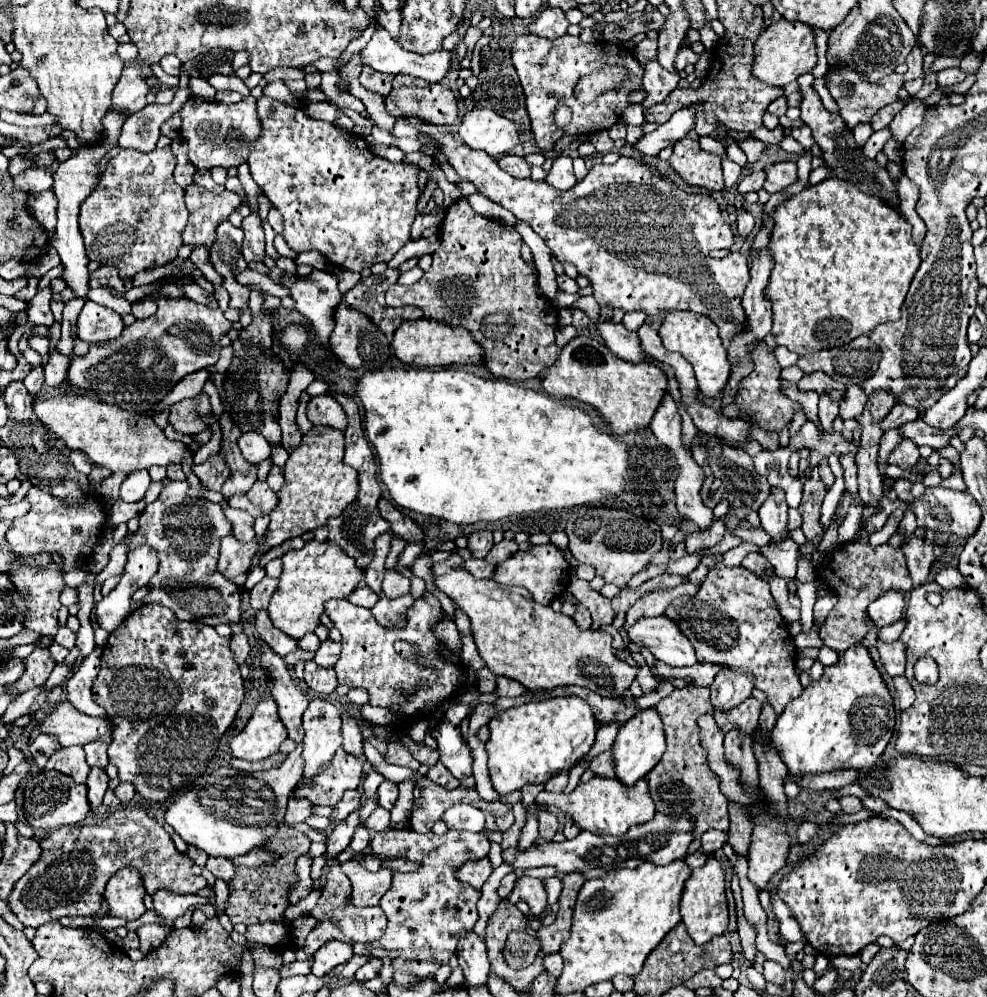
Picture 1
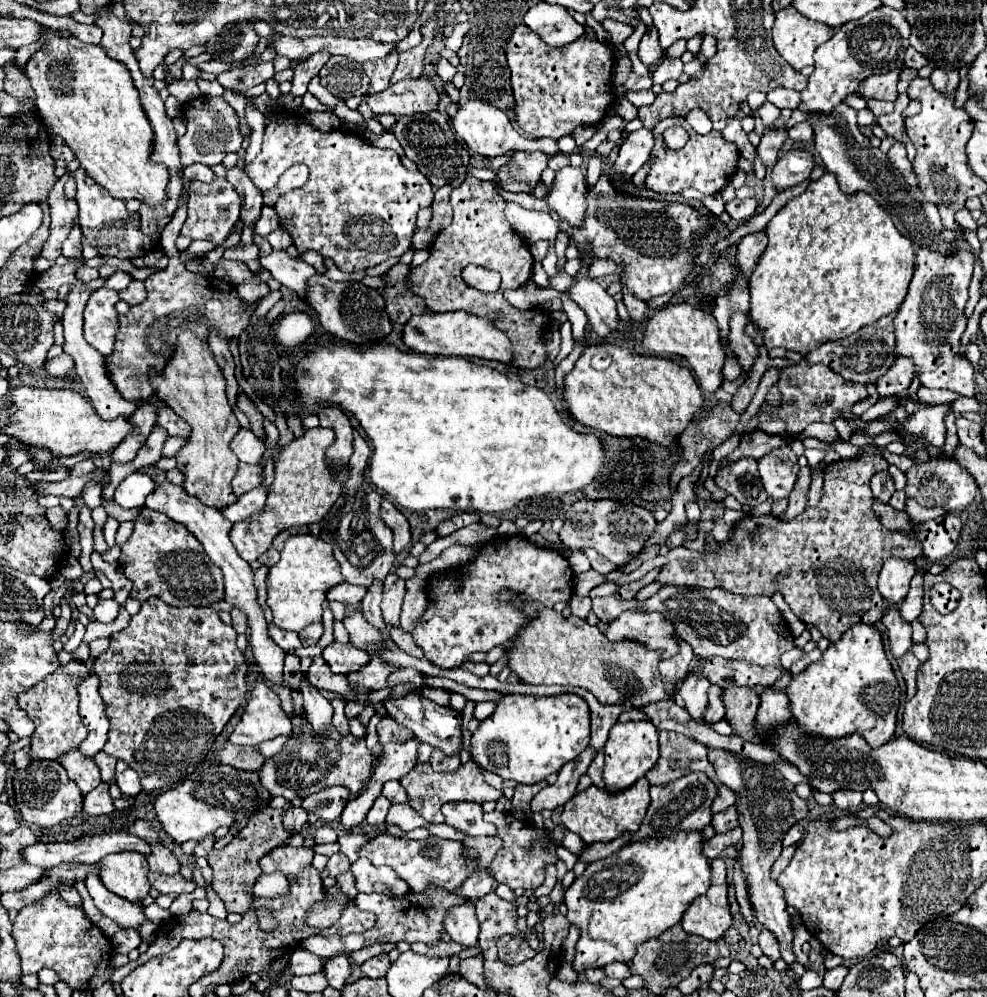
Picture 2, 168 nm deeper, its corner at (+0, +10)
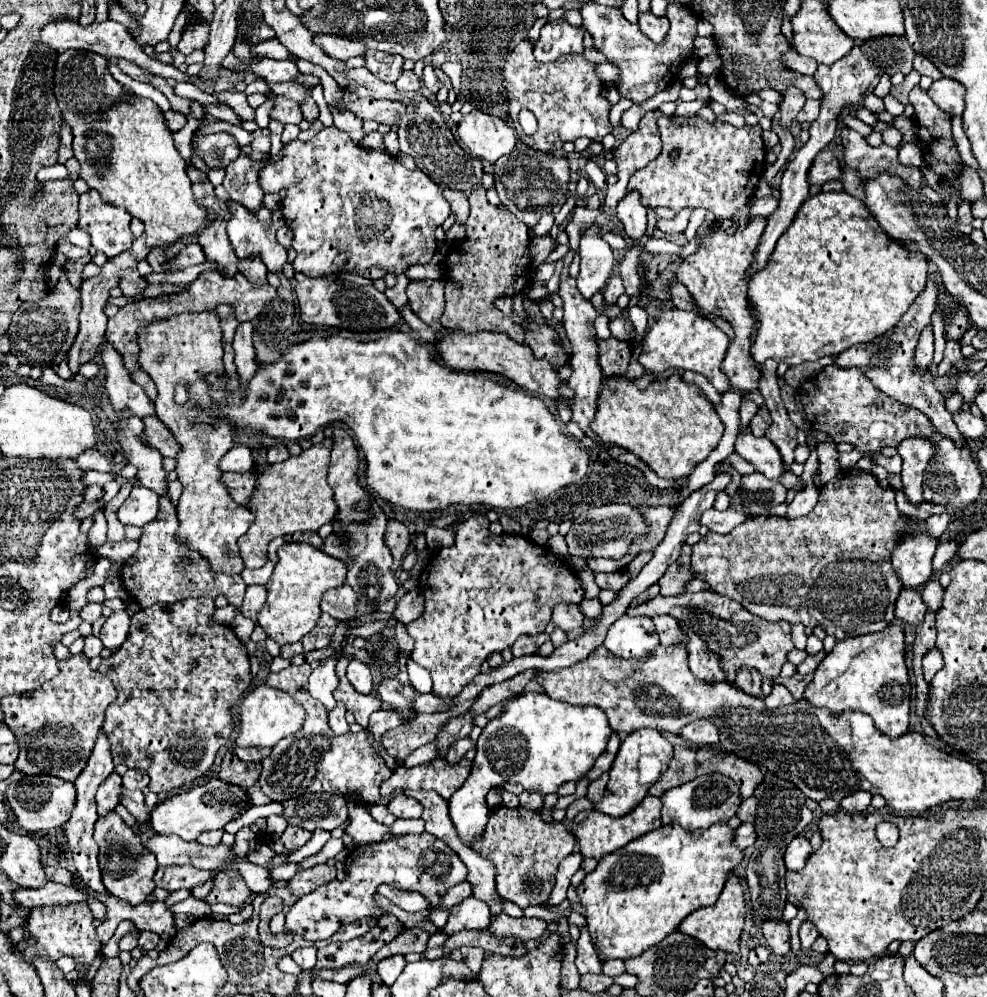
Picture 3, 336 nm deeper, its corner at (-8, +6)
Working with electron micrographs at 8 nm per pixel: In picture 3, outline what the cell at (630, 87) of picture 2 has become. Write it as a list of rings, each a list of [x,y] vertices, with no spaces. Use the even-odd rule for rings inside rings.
[[[588,2],[582,8],[584,28],[594,38],[594,46],[606,56],[606,62],[614,64],[620,70],[618,80],[616,80],[616,88],[622,88],[622,94],[626,98],[630,98],[634,104],[640,104],[640,102],[652,98],[660,90],[666,90],[666,86],[676,78],[680,64],[688,56],[692,56],[694,38],[698,36],[696,14],[682,4],[670,3],[667,6],[666,17],[670,23],[666,42],[664,44],[654,44],[652,40],[648,40],[640,32],[638,24],[630,24],[622,16],[622,10],[610,8],[610,6],[598,6],[598,4],[592,4],[592,2]]]

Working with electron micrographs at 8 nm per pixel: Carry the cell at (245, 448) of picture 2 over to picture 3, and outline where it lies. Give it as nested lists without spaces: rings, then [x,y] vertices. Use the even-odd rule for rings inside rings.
[[[246,446],[230,448],[220,460],[220,472],[250,472],[252,466],[252,454]]]

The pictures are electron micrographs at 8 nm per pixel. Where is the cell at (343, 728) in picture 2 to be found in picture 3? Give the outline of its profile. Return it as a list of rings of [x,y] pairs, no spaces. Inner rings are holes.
[[[338,702],[338,708],[328,712],[328,724],[336,736],[348,732],[348,722],[346,722],[344,714],[346,714],[346,710],[344,710],[344,706],[340,706],[340,702]]]

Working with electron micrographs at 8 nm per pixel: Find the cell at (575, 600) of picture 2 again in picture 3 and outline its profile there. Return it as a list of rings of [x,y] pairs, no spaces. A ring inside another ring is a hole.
[[[556,604],[556,608],[552,610],[552,622],[554,626],[562,628],[564,632],[568,630],[576,630],[582,626],[584,616],[580,614],[576,604]]]

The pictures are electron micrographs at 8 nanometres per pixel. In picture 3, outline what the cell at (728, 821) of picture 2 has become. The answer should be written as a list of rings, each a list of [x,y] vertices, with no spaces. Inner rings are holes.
[[[750,796],[748,800],[744,800],[744,802],[740,804],[736,816],[738,816],[742,822],[754,822],[754,818],[756,818],[756,806],[758,806],[758,798],[756,798],[756,796]]]

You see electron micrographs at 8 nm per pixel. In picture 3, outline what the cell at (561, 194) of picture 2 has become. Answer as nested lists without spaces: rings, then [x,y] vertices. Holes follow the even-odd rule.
[[[584,238],[580,242],[578,254],[582,258],[580,274],[576,278],[578,290],[584,298],[590,300],[592,294],[600,292],[606,286],[614,266],[614,256],[610,246],[598,238]]]

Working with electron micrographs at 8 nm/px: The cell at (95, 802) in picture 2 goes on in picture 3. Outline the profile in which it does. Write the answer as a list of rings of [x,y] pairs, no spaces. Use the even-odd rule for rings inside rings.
[[[110,812],[108,816],[98,818],[94,840],[100,846],[98,860],[100,860],[102,884],[106,886],[106,890],[112,896],[116,896],[116,898],[120,898],[132,906],[142,904],[146,900],[146,896],[152,894],[152,890],[154,890],[152,876],[158,868],[156,858],[144,848],[142,838],[138,834],[134,834],[134,830],[130,826],[126,826],[124,820],[116,812]]]

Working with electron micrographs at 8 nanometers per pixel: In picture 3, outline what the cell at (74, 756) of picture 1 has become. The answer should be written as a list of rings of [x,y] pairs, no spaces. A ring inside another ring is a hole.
[[[112,772],[98,788],[96,792],[96,806],[98,806],[98,816],[106,816],[120,804],[120,790],[122,790],[122,778]]]

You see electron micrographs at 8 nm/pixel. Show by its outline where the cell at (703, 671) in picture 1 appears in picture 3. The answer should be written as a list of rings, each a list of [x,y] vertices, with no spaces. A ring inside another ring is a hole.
[[[794,674],[792,678],[782,678],[782,676],[778,676],[778,678],[774,678],[774,682],[786,684],[786,688],[792,692],[792,696],[794,696],[796,700],[802,700],[802,698],[804,698],[804,688],[808,686],[806,676],[802,676],[802,674]]]

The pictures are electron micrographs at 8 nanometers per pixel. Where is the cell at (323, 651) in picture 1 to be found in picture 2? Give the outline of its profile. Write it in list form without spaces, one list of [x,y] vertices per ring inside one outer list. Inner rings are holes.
[[[332,642],[330,646],[326,646],[322,656],[334,674],[358,672],[370,658],[366,652],[354,648],[352,644],[340,644],[340,642]]]

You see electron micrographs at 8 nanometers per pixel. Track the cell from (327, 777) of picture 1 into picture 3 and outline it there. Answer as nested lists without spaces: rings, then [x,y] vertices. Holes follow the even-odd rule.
[[[302,664],[302,666],[288,666],[278,674],[270,674],[266,680],[268,686],[292,694],[294,700],[306,708],[306,722],[302,730],[280,740],[272,748],[270,756],[266,756],[260,762],[262,774],[258,782],[262,792],[274,802],[282,802],[292,796],[302,796],[312,792],[332,792],[342,796],[358,796],[370,806],[378,804],[380,802],[378,788],[384,780],[392,776],[392,772],[388,770],[382,756],[372,748],[364,730],[358,734],[346,732],[344,736],[332,734],[326,720],[326,708],[318,700],[312,700],[312,696],[308,696],[310,674],[312,674],[310,664]]]

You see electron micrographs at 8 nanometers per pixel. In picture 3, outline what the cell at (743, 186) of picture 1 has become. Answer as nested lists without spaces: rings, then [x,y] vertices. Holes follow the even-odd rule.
[[[786,88],[784,92],[784,102],[782,102],[782,122],[784,126],[790,126],[796,114],[802,110],[806,102],[806,96],[798,92],[798,88]]]

